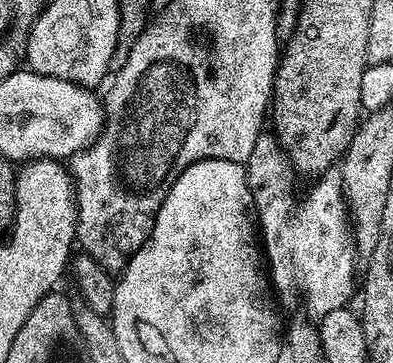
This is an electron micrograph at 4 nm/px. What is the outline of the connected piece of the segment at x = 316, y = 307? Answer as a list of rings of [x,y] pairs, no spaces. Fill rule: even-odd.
[[[261,133],[258,137],[258,141],[254,145],[254,153],[250,153],[248,162],[246,164],[246,170],[248,172],[248,184],[250,185],[250,193],[252,194],[252,206],[254,208],[254,214],[256,222],[258,224],[258,234],[262,240],[262,251],[266,256],[267,266],[270,268],[270,279],[277,288],[280,287],[297,287],[300,290],[300,295],[304,298],[304,307],[309,316],[313,320],[319,321],[323,319],[326,313],[330,313],[334,309],[339,307],[349,306],[353,301],[352,290],[357,290],[358,287],[358,267],[356,271],[356,259],[358,260],[358,252],[356,249],[356,241],[350,230],[350,216],[348,214],[348,205],[344,201],[344,184],[340,182],[339,174],[325,173],[315,180],[316,183],[308,191],[308,196],[305,199],[296,200],[296,183],[294,178],[294,172],[292,170],[292,163],[288,159],[288,155],[284,152],[283,147],[280,145],[280,140],[276,138],[272,133]]]

